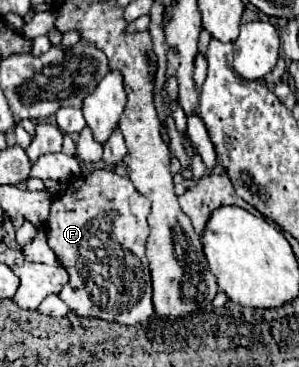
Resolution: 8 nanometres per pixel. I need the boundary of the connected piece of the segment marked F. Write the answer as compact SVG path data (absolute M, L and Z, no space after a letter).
M93 170L79 180L71 182L67 190L51 202L49 218L45 220L47 242L57 260L69 274L67 286L59 298L81 318L101 318L119 324L141 324L153 316L151 304L151 276L145 258L145 242L149 236L147 216L151 202L135 190L129 178L119 176L115 170Z

